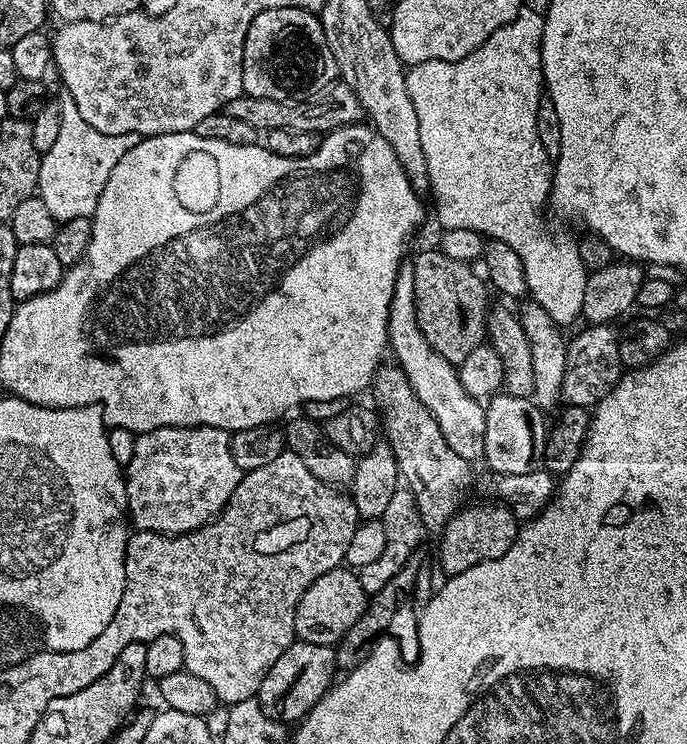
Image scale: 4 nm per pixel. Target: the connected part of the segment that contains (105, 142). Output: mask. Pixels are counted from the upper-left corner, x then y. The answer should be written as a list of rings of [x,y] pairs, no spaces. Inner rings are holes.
[[[61,91],[58,101],[61,110],[61,126],[54,146],[41,155],[36,192],[42,198],[42,202],[46,202],[46,207],[49,208],[50,214],[54,214],[54,218],[58,222],[63,222],[70,218],[91,218],[96,212],[98,198],[102,198],[102,190],[106,186],[114,166],[118,166],[122,154],[126,154],[126,150],[133,148],[138,138],[134,134],[111,136],[94,130],[94,126],[90,126],[86,122],[86,118],[82,118],[82,114],[78,114],[78,106],[74,106],[74,98],[70,98],[68,92]]]

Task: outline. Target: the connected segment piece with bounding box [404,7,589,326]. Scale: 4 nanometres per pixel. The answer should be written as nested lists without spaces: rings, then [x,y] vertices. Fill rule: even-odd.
[[[521,7],[520,12],[516,15],[513,20],[509,22],[506,26],[502,26],[498,30],[494,30],[494,34],[490,34],[490,38],[486,38],[486,42],[482,42],[482,46],[478,46],[470,54],[466,54],[466,58],[461,60],[431,60],[430,62],[422,62],[421,64],[411,65],[405,71],[404,77],[406,78],[406,90],[410,94],[410,102],[414,102],[414,111],[418,114],[418,135],[422,138],[422,154],[426,154],[426,170],[428,171],[428,188],[432,196],[436,199],[436,220],[440,223],[439,227],[443,230],[475,230],[479,232],[481,236],[487,238],[488,240],[501,240],[506,242],[506,246],[510,246],[510,250],[514,250],[518,254],[518,258],[522,258],[522,270],[526,270],[526,282],[528,283],[528,290],[531,299],[538,305],[542,306],[542,310],[546,310],[546,314],[550,314],[550,318],[555,324],[561,326],[567,326],[567,324],[572,324],[577,319],[578,321],[582,316],[582,302],[586,298],[586,282],[588,281],[589,269],[584,268],[584,260],[580,257],[580,252],[576,248],[567,248],[564,244],[559,244],[552,236],[544,236],[544,228],[540,225],[540,215],[544,212],[544,204],[549,203],[550,197],[552,195],[552,173],[554,171],[554,160],[548,156],[546,150],[543,149],[542,142],[538,138],[538,106],[542,101],[542,93],[544,92],[544,75],[540,69],[540,63],[542,62],[542,30],[544,29],[544,17],[539,12],[530,10],[526,7]]]

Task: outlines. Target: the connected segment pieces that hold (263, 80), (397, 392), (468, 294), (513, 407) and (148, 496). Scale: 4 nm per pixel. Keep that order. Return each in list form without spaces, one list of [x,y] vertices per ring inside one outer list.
[[[267,8],[262,10],[262,14],[258,14],[254,18],[254,22],[250,22],[250,30],[246,30],[246,46],[242,54],[242,86],[244,87],[245,96],[253,96],[254,98],[278,98],[279,100],[305,100],[314,94],[318,94],[318,90],[329,90],[337,83],[338,73],[336,63],[334,62],[334,54],[330,50],[330,46],[326,42],[326,34],[320,25],[319,15],[315,12],[308,12],[305,8]]]
[[[388,363],[377,368],[370,392],[376,395],[375,407],[382,417],[382,432],[388,435],[385,436],[386,443],[392,447],[400,480],[418,502],[418,514],[424,524],[424,531],[439,534],[452,516],[465,507],[467,500],[464,499],[472,488],[473,465],[446,446],[446,438],[442,438],[438,422],[434,422],[434,416],[426,410],[426,406],[422,406],[403,369],[395,363]]]
[[[439,250],[420,252],[411,261],[414,266],[414,302],[418,314],[418,326],[426,334],[426,342],[442,354],[453,366],[458,366],[479,344],[485,343],[488,326],[489,285],[472,264],[458,262],[458,258],[446,258]]]
[[[497,394],[487,401],[484,417],[483,463],[492,467],[496,474],[526,474],[537,471],[544,454],[546,439],[545,413],[529,397],[514,397]]]
[[[198,426],[141,432],[136,437],[134,456],[130,458],[124,472],[131,527],[141,532],[157,532],[163,536],[187,536],[189,532],[215,520],[224,511],[241,475],[238,462],[234,462],[234,454],[230,454],[229,433],[221,428]]]

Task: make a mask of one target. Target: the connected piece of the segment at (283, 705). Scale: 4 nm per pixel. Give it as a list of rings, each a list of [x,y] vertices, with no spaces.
[[[297,638],[282,658],[270,666],[266,678],[262,678],[258,693],[261,708],[270,719],[279,720],[285,726],[295,725],[327,694],[337,676],[336,649],[333,645],[315,644]]]

